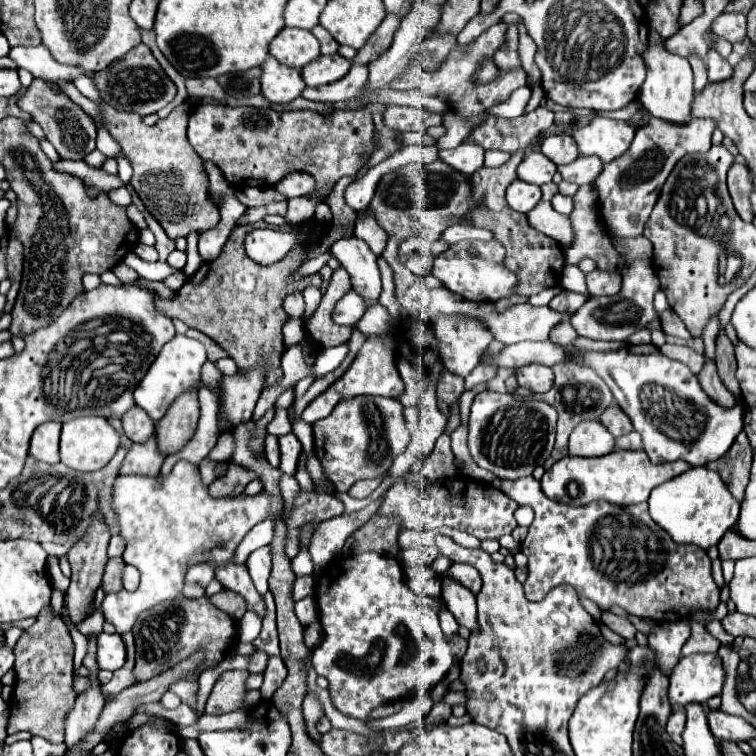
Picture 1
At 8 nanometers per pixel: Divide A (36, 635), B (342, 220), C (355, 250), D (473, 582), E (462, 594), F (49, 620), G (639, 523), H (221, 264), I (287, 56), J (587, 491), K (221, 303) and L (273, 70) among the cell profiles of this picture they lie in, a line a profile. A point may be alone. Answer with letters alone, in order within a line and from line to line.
A F
B
C
D
E
G
H K
I
J
L

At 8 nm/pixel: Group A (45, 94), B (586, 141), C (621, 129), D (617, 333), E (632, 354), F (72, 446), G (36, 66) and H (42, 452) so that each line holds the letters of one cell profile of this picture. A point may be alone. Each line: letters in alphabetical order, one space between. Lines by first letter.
A
B C
D
E
F
G
H

